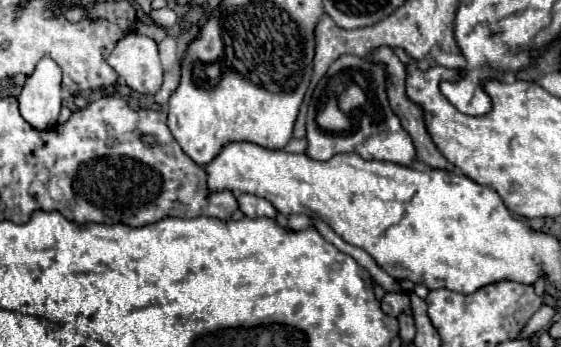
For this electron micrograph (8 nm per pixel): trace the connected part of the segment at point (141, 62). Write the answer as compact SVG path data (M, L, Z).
M126 34L112 50L108 64L140 94L156 94L162 84L162 66L156 42L142 34Z

